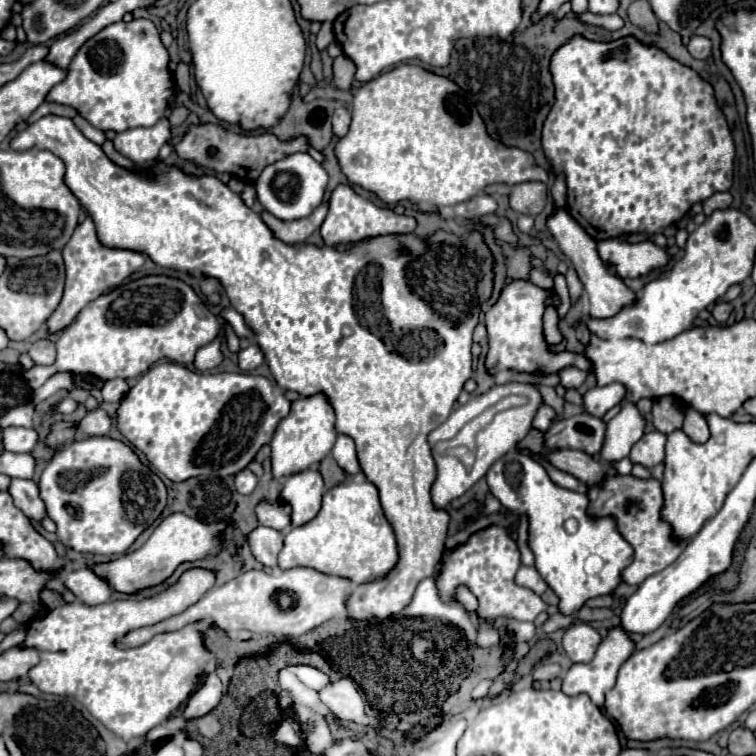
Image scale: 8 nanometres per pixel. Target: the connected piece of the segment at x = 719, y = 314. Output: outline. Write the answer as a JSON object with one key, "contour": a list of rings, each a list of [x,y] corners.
{"contour":[[[715,303],[715,307],[713,307],[711,315],[715,317],[715,321],[717,321],[717,323],[725,323],[725,321],[729,319],[731,309],[733,309],[733,307],[731,307],[729,303]]]}

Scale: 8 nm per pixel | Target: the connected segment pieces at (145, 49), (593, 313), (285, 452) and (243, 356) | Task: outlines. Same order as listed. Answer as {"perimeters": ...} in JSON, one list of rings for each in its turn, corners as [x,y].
{"perimeters":[[[[119,21],[83,43],[67,67],[67,77],[47,93],[45,101],[73,107],[83,119],[105,133],[151,127],[175,103],[175,81],[169,61],[169,51],[161,43],[153,21]]],[[[555,209],[549,217],[547,217],[547,229],[553,235],[553,239],[557,241],[559,249],[563,251],[563,255],[567,259],[571,259],[571,265],[575,267],[581,283],[585,285],[585,291],[589,293],[589,317],[591,319],[607,319],[607,317],[615,317],[623,307],[635,305],[637,295],[615,275],[611,275],[603,261],[599,259],[597,253],[597,243],[593,237],[589,237],[585,233],[585,229],[565,211],[565,209]]],[[[325,395],[301,397],[291,403],[291,411],[283,417],[271,439],[271,473],[273,477],[289,477],[293,473],[303,473],[315,467],[335,445],[337,431],[333,427],[335,415]]],[[[251,343],[247,349],[239,351],[239,369],[241,371],[253,371],[265,361],[263,351],[259,349],[257,343]]]]}

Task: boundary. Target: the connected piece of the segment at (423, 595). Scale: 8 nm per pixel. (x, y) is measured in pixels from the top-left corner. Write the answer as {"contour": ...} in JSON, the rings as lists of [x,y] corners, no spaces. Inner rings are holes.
{"contour":[[[423,579],[413,595],[415,599],[411,605],[403,611],[403,615],[411,617],[453,617],[453,623],[459,625],[465,631],[465,637],[469,643],[477,645],[477,623],[471,621],[461,605],[447,605],[439,599],[437,587],[433,579]]]}

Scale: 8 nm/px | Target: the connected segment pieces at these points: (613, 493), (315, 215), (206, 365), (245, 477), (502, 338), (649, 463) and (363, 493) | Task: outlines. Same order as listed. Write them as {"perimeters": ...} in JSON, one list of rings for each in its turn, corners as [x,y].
{"perimeters":[[[[609,475],[603,485],[597,485],[593,489],[587,489],[589,495],[589,513],[593,517],[603,517],[603,515],[615,515],[617,519],[617,529],[619,533],[627,539],[627,543],[633,547],[633,563],[623,569],[621,577],[629,585],[639,585],[645,581],[645,577],[663,571],[669,567],[679,555],[685,543],[675,543],[671,537],[669,523],[661,521],[659,511],[661,511],[661,483],[657,479],[641,481],[633,475]]],[[[324,202],[308,217],[295,219],[295,221],[281,221],[281,219],[269,215],[269,213],[263,213],[261,217],[277,239],[293,245],[293,243],[303,243],[313,231],[319,229],[327,215],[327,209],[328,202]]],[[[222,330],[213,343],[209,343],[209,345],[205,345],[205,347],[201,347],[201,349],[197,351],[197,357],[195,357],[195,363],[193,363],[193,365],[195,365],[199,371],[213,369],[213,367],[217,367],[217,365],[221,363],[223,357],[221,357],[220,345],[224,339],[224,335],[225,331]]],[[[243,469],[243,471],[239,471],[235,475],[235,485],[237,485],[237,491],[239,493],[249,495],[255,489],[255,485],[257,485],[257,475],[251,473],[249,469]]],[[[515,279],[509,285],[503,287],[499,293],[497,303],[485,313],[485,323],[487,323],[487,341],[489,341],[489,351],[485,357],[485,369],[489,375],[497,375],[503,369],[517,371],[517,373],[557,373],[563,367],[569,365],[585,365],[585,357],[579,357],[569,351],[551,351],[551,345],[545,341],[545,331],[543,331],[543,313],[545,307],[559,307],[561,299],[555,291],[537,287],[529,279]]],[[[661,431],[645,433],[631,449],[629,459],[631,463],[639,463],[647,469],[659,465],[665,457],[665,435]]],[[[373,483],[337,485],[323,493],[323,505],[315,519],[303,527],[293,527],[285,535],[285,547],[279,553],[279,567],[311,567],[319,573],[343,577],[353,583],[371,583],[383,579],[399,561],[395,531],[383,515],[379,491]]]]}

